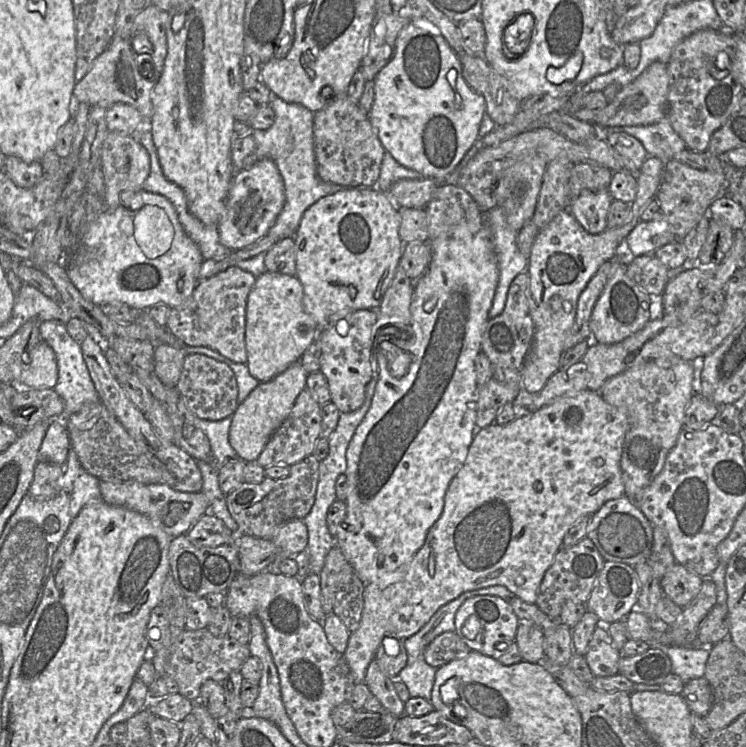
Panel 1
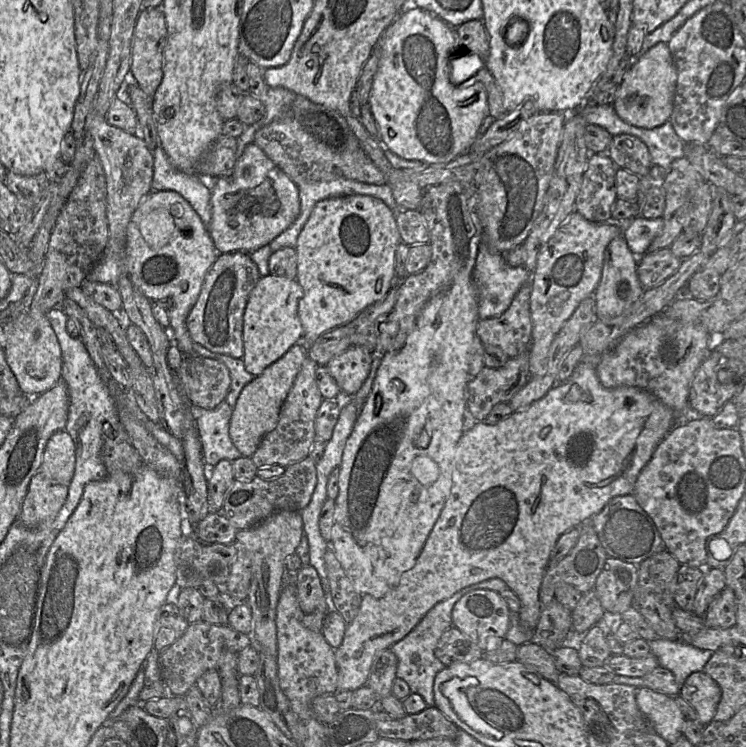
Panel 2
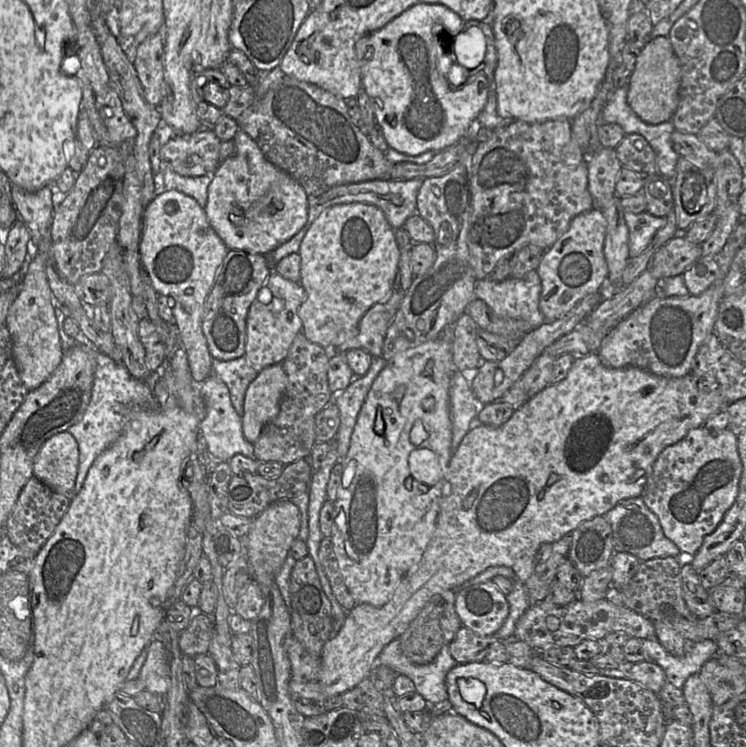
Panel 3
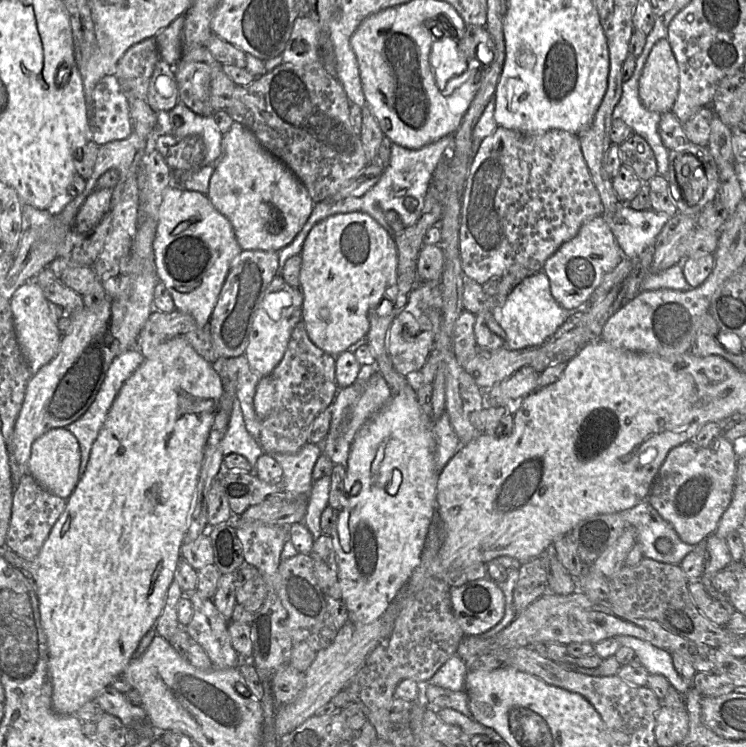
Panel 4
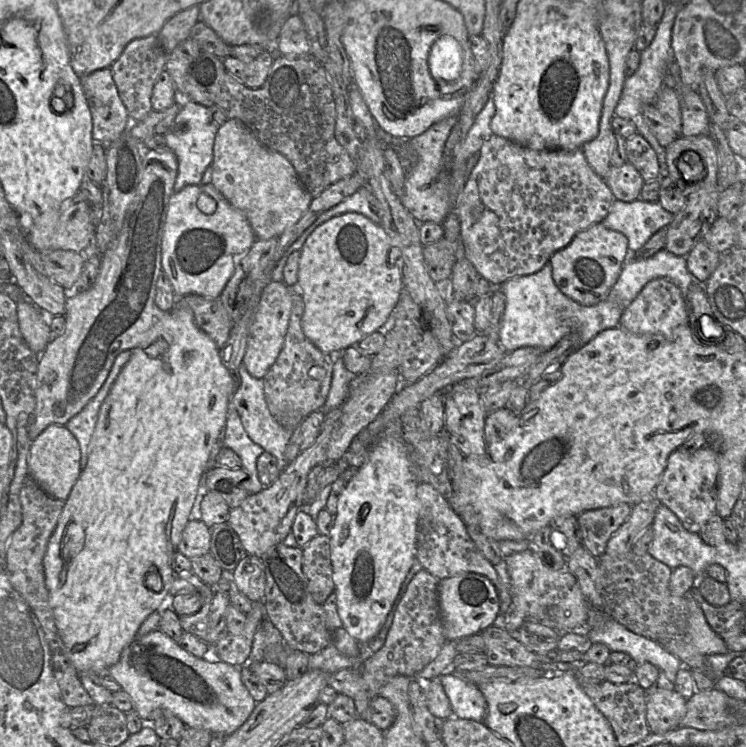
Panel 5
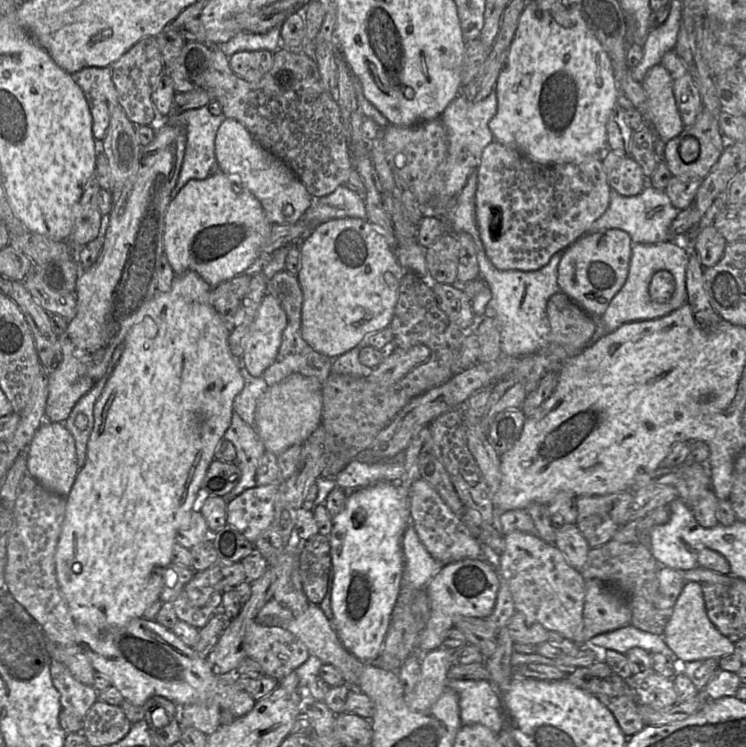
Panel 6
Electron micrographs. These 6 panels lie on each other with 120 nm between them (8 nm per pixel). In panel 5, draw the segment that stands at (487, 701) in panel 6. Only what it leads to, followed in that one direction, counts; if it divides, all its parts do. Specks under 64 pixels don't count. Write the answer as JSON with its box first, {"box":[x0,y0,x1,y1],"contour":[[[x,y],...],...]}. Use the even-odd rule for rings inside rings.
{"box":[439,671,487,722],"contour":[[[453,671],[439,677],[453,710],[452,717],[483,722],[487,702],[478,686]]]}

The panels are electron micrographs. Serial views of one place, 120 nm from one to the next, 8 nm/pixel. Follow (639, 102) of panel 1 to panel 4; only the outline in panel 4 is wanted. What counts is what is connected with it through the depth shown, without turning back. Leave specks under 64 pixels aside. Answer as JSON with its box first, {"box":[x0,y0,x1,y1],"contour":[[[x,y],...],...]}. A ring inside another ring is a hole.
{"box":[639,39,679,114],"contour":[[[667,39],[657,41],[639,79],[639,98],[644,107],[664,114],[671,111],[679,91],[679,68]]]}

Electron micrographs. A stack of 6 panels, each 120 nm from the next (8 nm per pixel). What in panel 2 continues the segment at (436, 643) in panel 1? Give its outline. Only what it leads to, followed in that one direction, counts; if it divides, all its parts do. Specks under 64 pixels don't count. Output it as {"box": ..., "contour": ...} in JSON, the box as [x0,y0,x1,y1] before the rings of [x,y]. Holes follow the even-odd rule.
{"box":[434,626,484,666],"contour":[[[454,626],[440,637],[434,654],[445,666],[458,662],[472,662],[484,657],[484,651]]]}

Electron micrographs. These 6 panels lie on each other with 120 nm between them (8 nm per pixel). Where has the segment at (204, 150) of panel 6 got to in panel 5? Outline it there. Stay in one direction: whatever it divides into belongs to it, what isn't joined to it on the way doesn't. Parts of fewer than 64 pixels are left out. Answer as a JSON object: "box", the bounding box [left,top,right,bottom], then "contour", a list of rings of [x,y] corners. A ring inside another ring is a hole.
{"box":[163,97,219,191],"contour":[[[179,97],[180,110],[171,129],[163,136],[167,147],[176,155],[178,171],[173,191],[181,191],[187,185],[199,185],[205,170],[212,165],[214,141],[219,125],[213,119],[210,109],[188,97]]]}

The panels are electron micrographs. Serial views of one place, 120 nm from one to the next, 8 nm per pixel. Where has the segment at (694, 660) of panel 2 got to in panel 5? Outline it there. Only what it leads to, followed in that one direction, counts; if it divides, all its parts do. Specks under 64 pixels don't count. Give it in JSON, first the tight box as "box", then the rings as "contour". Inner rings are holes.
{"box":[586,619,683,683],"contour":[[[607,619],[603,624],[590,629],[586,636],[592,644],[602,643],[611,652],[624,652],[638,664],[650,662],[660,671],[664,671],[672,683],[675,682],[676,673],[683,665],[660,642],[638,635],[613,619]]]}

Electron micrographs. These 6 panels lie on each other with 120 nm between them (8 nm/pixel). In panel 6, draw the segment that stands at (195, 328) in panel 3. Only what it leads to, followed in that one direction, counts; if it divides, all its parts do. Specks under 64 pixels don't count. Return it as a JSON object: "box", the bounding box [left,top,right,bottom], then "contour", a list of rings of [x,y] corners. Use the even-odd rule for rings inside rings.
{"box":[164,171,271,288],"contour":[[[218,171],[202,180],[189,180],[171,199],[165,213],[164,255],[175,275],[195,271],[212,288],[248,272],[271,230],[260,201],[245,187],[235,193],[230,177]]]}

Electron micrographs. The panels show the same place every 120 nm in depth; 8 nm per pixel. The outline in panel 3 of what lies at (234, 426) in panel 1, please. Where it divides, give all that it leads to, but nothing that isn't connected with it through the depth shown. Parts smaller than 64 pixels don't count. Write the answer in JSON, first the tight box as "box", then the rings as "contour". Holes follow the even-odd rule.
{"box":[241,363,286,443],"contour":[[[282,363],[265,367],[249,384],[241,417],[243,434],[249,442],[255,443],[264,426],[278,415],[286,385]]]}

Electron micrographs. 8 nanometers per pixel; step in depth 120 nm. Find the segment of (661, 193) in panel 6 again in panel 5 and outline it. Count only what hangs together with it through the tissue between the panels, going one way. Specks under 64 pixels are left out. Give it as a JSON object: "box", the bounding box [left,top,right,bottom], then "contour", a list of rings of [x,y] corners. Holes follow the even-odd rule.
{"box":[601,199,695,309],"contour":[[[615,199],[601,224],[623,234],[628,240],[629,252],[636,252],[661,228],[666,228],[673,217],[674,214],[666,211],[658,201],[623,202]],[[662,249],[647,259],[625,260],[620,276],[607,299],[625,309],[643,287],[656,278],[666,278],[673,282],[681,290],[686,301],[688,289],[695,281],[687,268],[685,257]]]}

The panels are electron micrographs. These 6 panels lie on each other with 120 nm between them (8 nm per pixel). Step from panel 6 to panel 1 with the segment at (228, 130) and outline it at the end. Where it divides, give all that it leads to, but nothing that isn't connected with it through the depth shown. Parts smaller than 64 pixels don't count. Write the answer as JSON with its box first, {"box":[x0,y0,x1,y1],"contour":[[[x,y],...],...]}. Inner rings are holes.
{"box":[217,158,286,250],"contour":[[[270,158],[235,172],[226,198],[225,214],[217,225],[221,243],[230,250],[242,249],[264,237],[275,223],[286,201],[283,178]]]}

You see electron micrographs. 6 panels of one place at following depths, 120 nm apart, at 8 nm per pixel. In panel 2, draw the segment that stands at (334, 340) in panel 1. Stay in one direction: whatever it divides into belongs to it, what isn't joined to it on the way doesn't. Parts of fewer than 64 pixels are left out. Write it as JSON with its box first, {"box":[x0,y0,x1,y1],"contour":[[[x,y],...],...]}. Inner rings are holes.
{"box":[326,346,374,398],"contour":[[[351,346],[326,365],[341,390],[343,398],[351,398],[368,377],[374,353],[360,346]]]}

